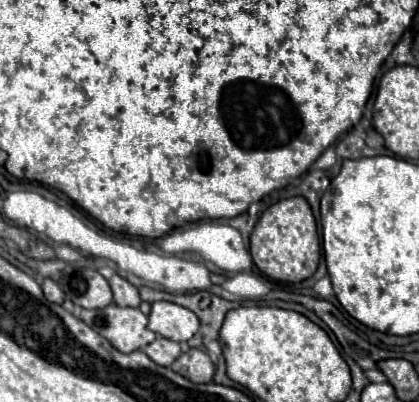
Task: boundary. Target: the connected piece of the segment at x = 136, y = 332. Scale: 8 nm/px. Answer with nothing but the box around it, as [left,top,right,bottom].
[80,304,156,354]

